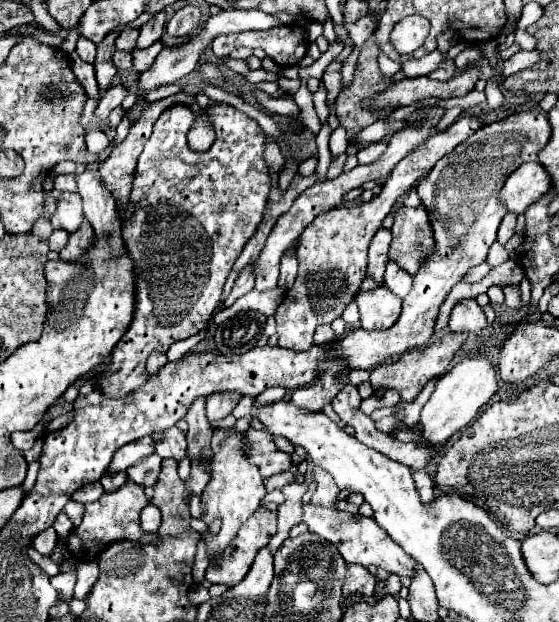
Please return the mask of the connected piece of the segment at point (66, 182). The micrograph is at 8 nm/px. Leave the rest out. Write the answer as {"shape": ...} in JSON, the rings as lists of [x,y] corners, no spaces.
{"shape":[[[58,175],[58,177],[54,179],[54,189],[76,193],[76,191],[78,191],[78,187],[76,187],[76,179],[74,179],[72,175]]]}

